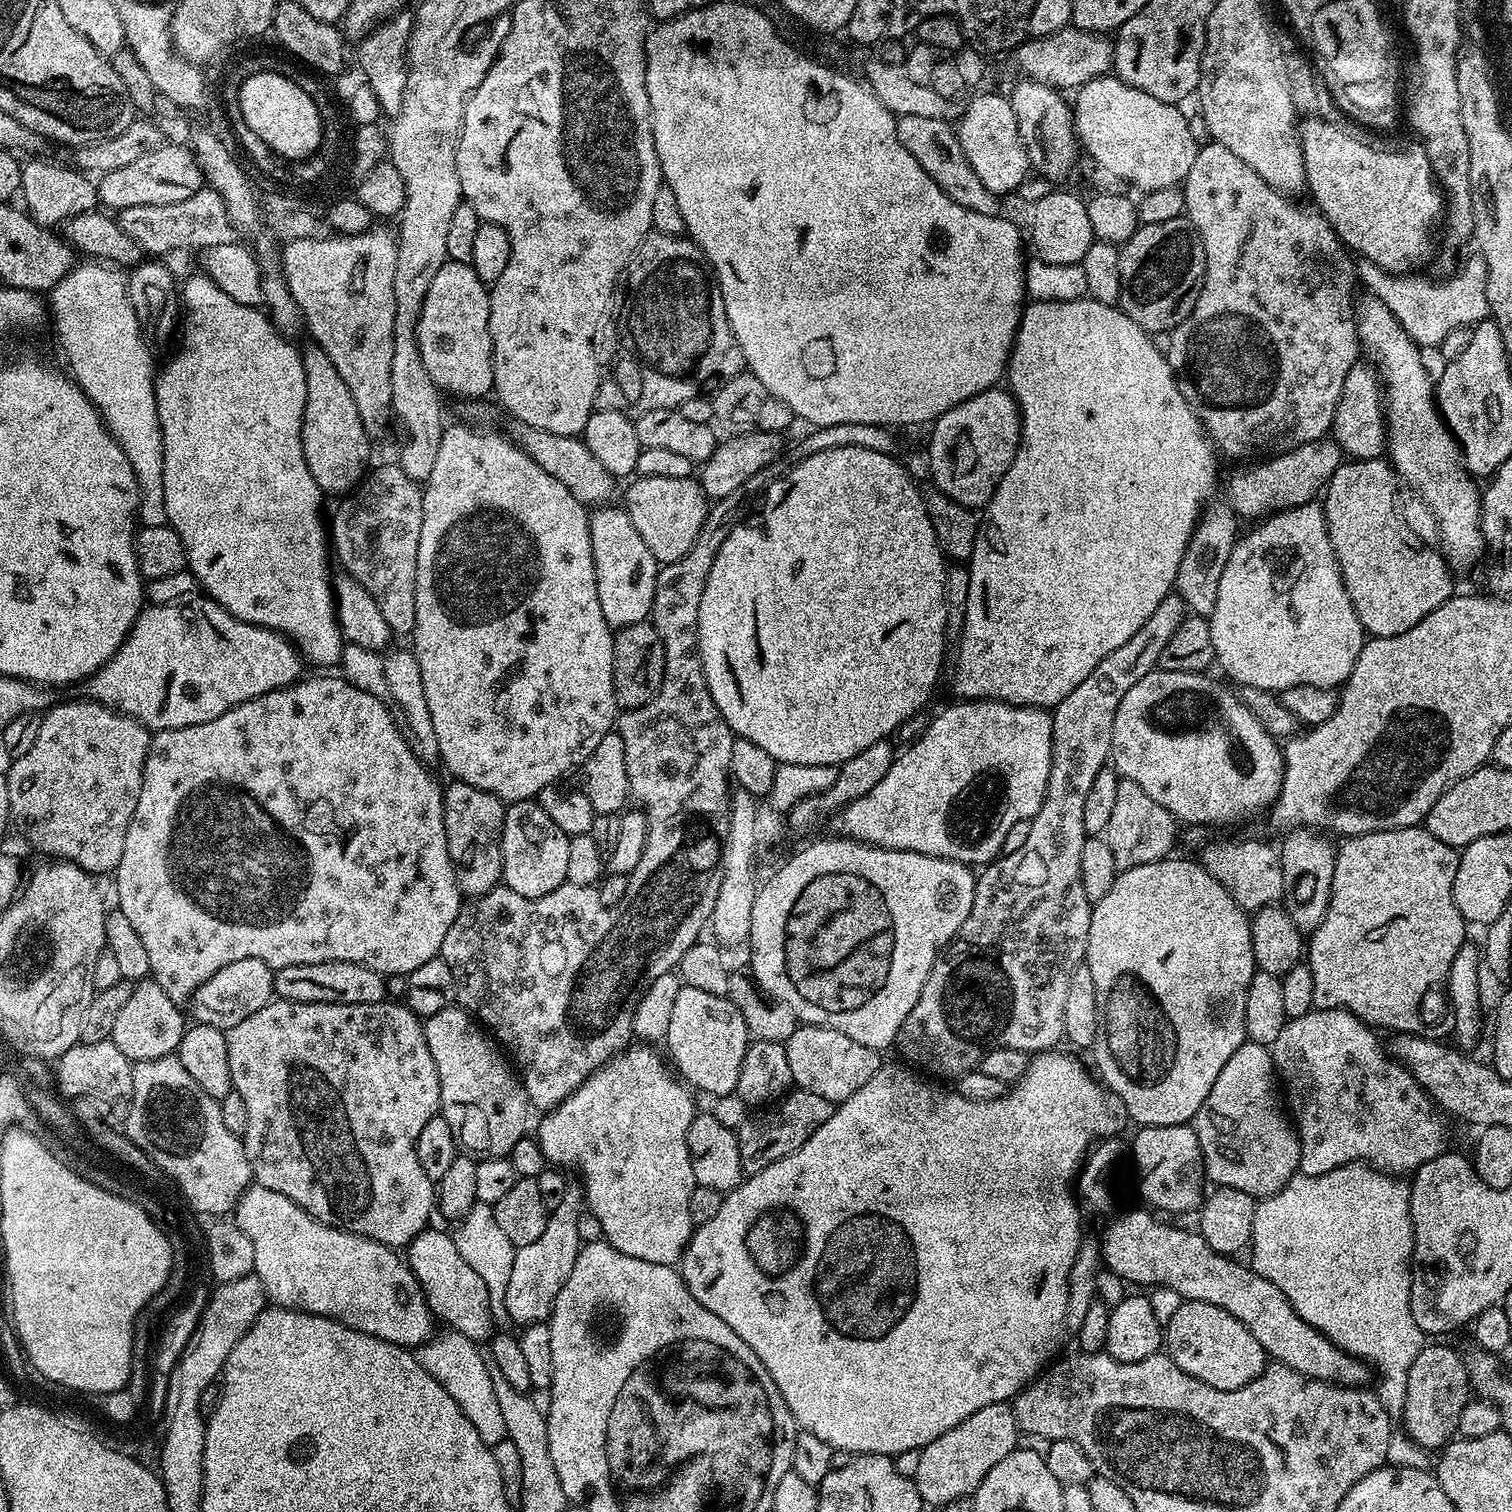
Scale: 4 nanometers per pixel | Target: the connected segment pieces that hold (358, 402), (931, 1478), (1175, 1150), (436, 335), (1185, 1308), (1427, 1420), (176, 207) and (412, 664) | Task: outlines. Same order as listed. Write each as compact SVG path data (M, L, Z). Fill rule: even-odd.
M369 226L356 236L325 235L323 240L289 240L283 245L279 267L290 286L294 302L298 302L304 316L307 335L329 355L339 377L346 382L358 414L372 438L384 432L390 420L392 395L390 394L390 358L392 357L392 331L396 307L394 306L394 266L396 265L397 237L388 228Z
M1011 1403L991 1404L982 1406L970 1418L958 1422L946 1434L934 1438L924 1448L920 1449L918 1470L914 1477L918 1494L925 1505L943 1506L955 1500L969 1499L978 1486L1006 1458L1018 1447L1018 1429L1016 1414Z
M1144 1126L1130 1140L1130 1160L1136 1164L1136 1176L1140 1179L1140 1196L1147 1207L1164 1212L1195 1213L1204 1202L1206 1175L1203 1152L1192 1126ZM1156 1208L1161 1208L1156 1209ZM1164 1211L1164 1212L1163 1212Z
M457 260L444 264L426 290L416 341L422 366L426 366L426 374L441 393L460 396L456 398L484 398L493 391L489 295L489 285L480 281L471 264Z
M1185 1300L1177 1305L1172 1317L1166 1320L1166 1352L1186 1374L1218 1390L1238 1390L1238 1386L1246 1386L1264 1373L1264 1348L1258 1346L1258 1338L1234 1314L1210 1306L1210 1302Z
M1432 1342L1414 1358L1410 1374L1406 1378L1406 1406L1402 1421L1408 1439L1425 1450L1440 1450L1457 1435L1458 1414L1470 1399L1468 1365L1465 1357L1452 1348Z
M207 186L199 188L182 202L165 204L139 204L119 209L118 223L122 231L134 240L141 253L152 258L164 258L171 248L194 248L201 250L210 246L235 241L238 229L226 214L226 202L215 190Z
M345 643L339 667L342 669L344 679L351 682L358 690L374 694L374 698L378 698L378 702L386 706L386 710L394 718L394 726L398 726L406 746L410 746L412 753L422 763L435 765L434 762L440 760L438 734L434 734L430 706L426 706L426 690L422 686L422 674L418 670L418 662L411 651L392 651L375 652L357 644Z

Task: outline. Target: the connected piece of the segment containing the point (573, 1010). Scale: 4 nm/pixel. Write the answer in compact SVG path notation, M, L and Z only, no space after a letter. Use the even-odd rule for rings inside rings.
M743 491L734 494L726 494L726 498L715 501L708 509L708 517L704 520L702 530L698 534L692 549L678 562L670 562L663 565L656 574L656 589L654 590L654 602L650 613L650 622L658 630L658 634L664 639L664 681L660 692L646 706L641 708L629 708L617 715L614 730L622 738L622 746L626 752L626 778L628 779L628 795L633 801L637 800L644 816L648 820L648 837L646 838L646 850L642 850L642 858L638 866L628 876L626 890L619 897L620 900L613 908L604 908L600 900L572 900L574 889L571 884L560 884L550 894L542 894L542 898L526 898L506 886L491 888L484 896L468 898L461 903L458 910L458 918L454 918L454 926L446 930L446 938L440 947L439 959L450 966L450 974L454 974L454 986L456 987L455 1003L463 1008L469 1016L475 1018L491 1035L495 1043L510 1057L515 1071L520 1077L520 1083L524 1085L528 1095L529 1105L533 1109L551 1110L563 1102L569 1094L586 1082L598 1071L603 1064L613 1060L621 1052L629 1047L632 1035L632 1018L638 1002L644 996L644 990L654 982L654 978L662 978L662 974L672 972L679 965L682 954L690 950L701 939L700 931L705 931L706 925L712 919L714 902L718 898L718 886L720 877L717 875L720 866L720 857L724 855L724 836L728 832L728 809L730 807L730 746L734 734L722 718L718 706L708 689L708 683L704 677L704 667L700 661L700 643L698 642L698 606L702 602L702 590L706 586L706 578L710 572L710 566L714 564L714 558L722 542L726 538L729 527L737 523L736 507L744 500Z

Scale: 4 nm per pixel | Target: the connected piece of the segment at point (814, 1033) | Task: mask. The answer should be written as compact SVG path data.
M801 1023L790 1034L784 1044L789 1062L792 1084L801 1092L822 1094L822 1098L839 1102L850 1098L880 1069L881 1053L870 1046L862 1046L862 1042L854 1042L850 1034L842 1034L842 1030L834 1030L817 1024Z

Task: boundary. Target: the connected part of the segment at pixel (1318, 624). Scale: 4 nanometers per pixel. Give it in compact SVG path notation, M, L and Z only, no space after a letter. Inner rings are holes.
M1319 503L1303 504L1297 508L1285 508L1282 512L1269 515L1263 522L1257 523L1253 532L1248 532L1237 539L1233 550L1222 570L1218 581L1217 601L1211 616L1207 617L1210 626L1210 642L1214 642L1215 663L1229 676L1229 681L1236 680L1237 685L1258 686L1267 692L1277 694L1290 686L1318 686L1319 688L1335 689L1343 685L1348 675L1354 670L1354 662L1358 662L1358 654L1362 650L1366 639L1364 627L1358 622L1358 614L1350 602L1350 598L1344 589L1344 583L1340 577L1340 567L1336 561L1334 550L1330 546L1330 534L1326 530L1326 518L1324 509Z

